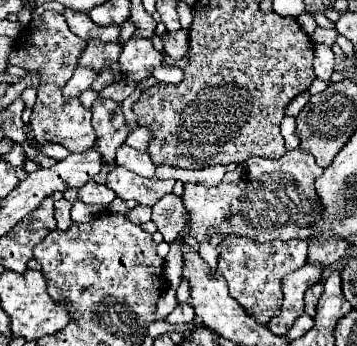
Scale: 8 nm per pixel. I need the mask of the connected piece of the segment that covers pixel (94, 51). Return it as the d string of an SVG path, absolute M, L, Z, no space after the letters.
M89 39L85 51L79 55L77 65L89 67L97 73L103 71L103 67L109 67L115 81L121 81L123 73L119 69L119 53L121 53L119 43L105 43L105 41L99 41L99 39Z

